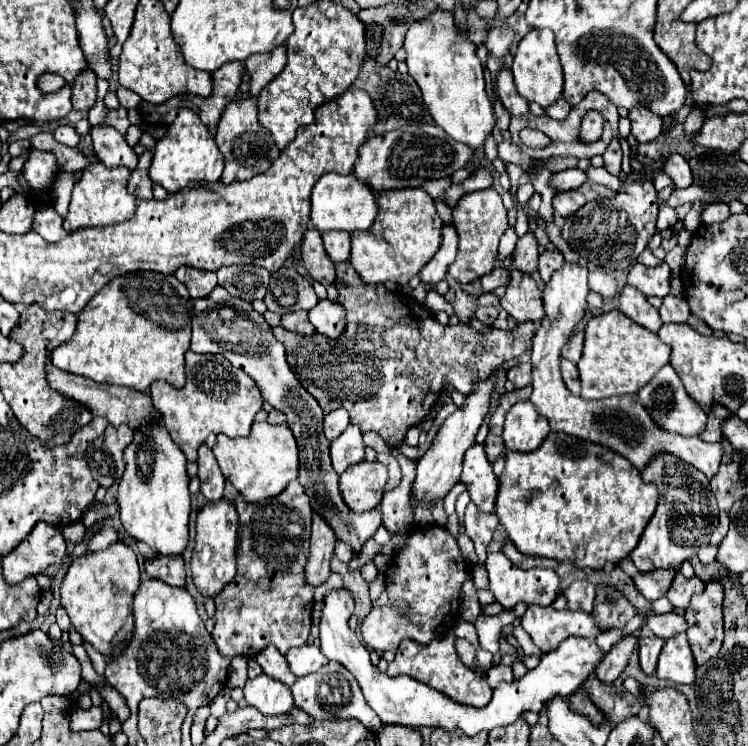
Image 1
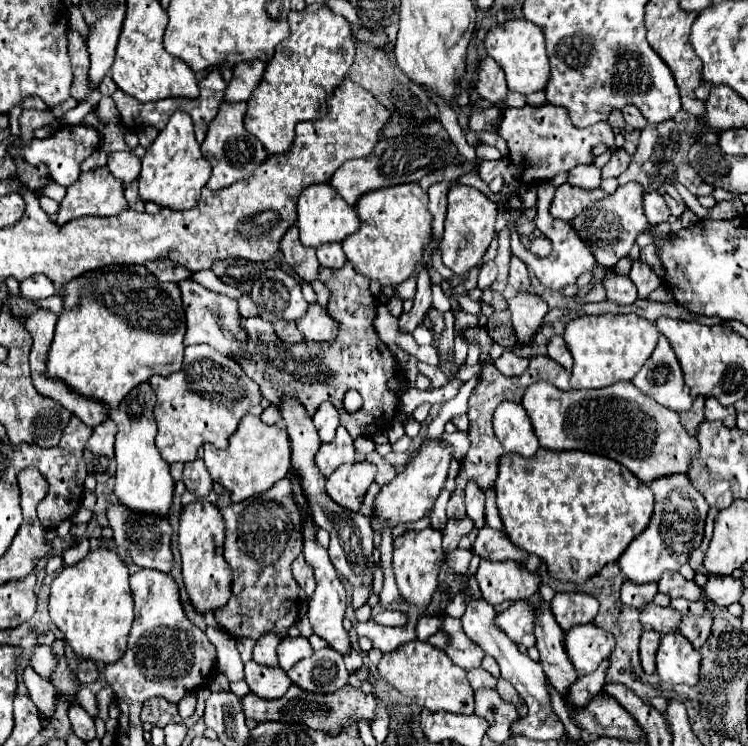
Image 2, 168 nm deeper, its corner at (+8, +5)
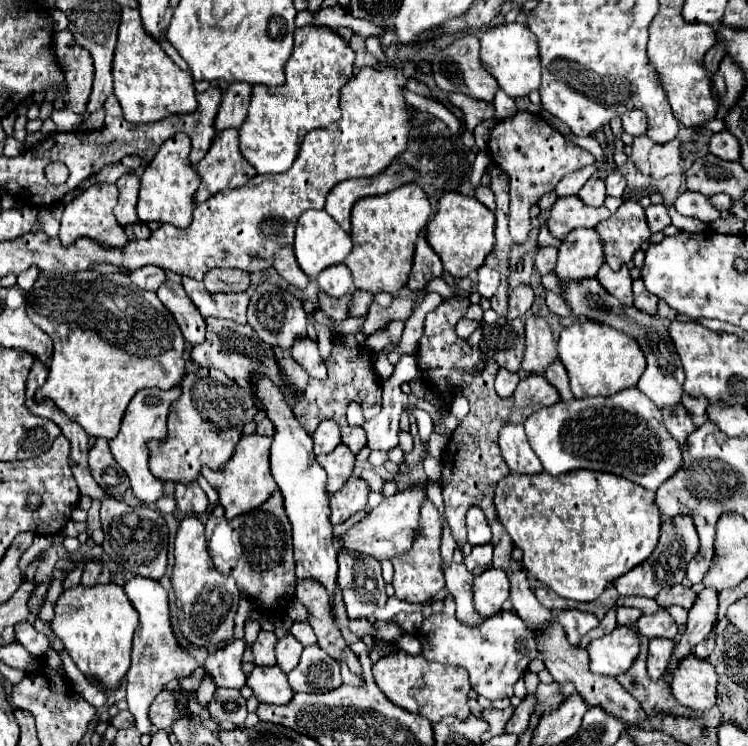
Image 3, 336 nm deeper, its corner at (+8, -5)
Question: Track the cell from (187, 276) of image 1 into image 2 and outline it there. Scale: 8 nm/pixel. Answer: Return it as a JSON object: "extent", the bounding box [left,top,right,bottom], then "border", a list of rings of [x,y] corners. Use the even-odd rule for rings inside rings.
{"extent":[145,260,189,282],"border":[[[157,260],[157,262],[147,262],[145,266],[149,266],[151,274],[159,280],[159,282],[181,282],[185,278],[189,278],[189,270],[181,264],[175,264],[171,260]]]}

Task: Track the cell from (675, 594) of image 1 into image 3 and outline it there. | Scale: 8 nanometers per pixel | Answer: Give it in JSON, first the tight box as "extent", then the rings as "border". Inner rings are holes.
{"extent":[657,584,695,608],"border":[[[675,584],[671,588],[665,588],[657,594],[657,604],[659,606],[671,606],[671,604],[679,604],[683,608],[691,608],[693,606],[693,600],[695,600],[695,592],[691,588],[685,588],[683,584]]]}

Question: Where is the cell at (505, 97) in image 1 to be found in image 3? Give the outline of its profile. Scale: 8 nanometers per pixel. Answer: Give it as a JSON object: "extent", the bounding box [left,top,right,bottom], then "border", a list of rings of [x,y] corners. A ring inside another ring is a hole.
{"extent":[433,36,499,102],"border":[[[463,36],[455,40],[451,46],[439,50],[433,58],[433,76],[439,88],[445,92],[461,92],[471,98],[479,98],[485,102],[493,102],[495,92],[499,90],[497,80],[481,66],[479,60],[479,40],[475,36]]]}

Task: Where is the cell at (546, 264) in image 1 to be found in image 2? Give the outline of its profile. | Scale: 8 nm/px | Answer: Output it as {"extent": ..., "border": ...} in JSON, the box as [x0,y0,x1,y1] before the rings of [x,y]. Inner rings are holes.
{"extent":[529,236,551,258],"border":[[[539,236],[539,238],[533,238],[531,240],[531,244],[529,244],[529,250],[535,254],[535,256],[539,256],[539,258],[543,258],[543,256],[549,256],[549,252],[551,252],[551,242],[545,238],[545,236]]]}

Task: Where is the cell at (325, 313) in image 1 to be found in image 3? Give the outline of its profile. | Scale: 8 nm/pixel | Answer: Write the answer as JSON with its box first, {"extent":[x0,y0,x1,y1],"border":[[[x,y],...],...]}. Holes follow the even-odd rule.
{"extent":[291,336,327,380],"border":[[[309,336],[297,338],[295,344],[293,344],[293,348],[291,348],[291,354],[293,354],[293,358],[295,358],[299,364],[303,364],[303,366],[307,368],[307,372],[309,372],[311,378],[325,380],[327,368],[325,368],[325,360],[321,358],[315,340],[311,340]]]}

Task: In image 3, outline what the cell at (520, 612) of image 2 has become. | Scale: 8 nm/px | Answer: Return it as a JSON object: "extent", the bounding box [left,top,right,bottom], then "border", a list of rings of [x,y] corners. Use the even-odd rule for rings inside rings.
{"extent":[415,596,539,700],"border":[[[451,596],[445,600],[445,608],[439,614],[431,614],[423,620],[415,636],[421,642],[423,656],[427,660],[465,668],[471,676],[471,686],[489,700],[511,698],[513,684],[525,674],[527,664],[539,654],[533,634],[515,612],[499,612],[477,628],[465,628],[455,618],[455,602]]]}

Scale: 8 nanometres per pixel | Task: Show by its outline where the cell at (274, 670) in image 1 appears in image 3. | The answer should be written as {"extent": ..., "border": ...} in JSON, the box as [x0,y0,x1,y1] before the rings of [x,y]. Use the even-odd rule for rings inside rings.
{"extent":[253,630,277,666],"border":[[[261,630],[257,642],[253,644],[253,654],[255,654],[255,664],[257,666],[275,666],[275,644],[277,644],[277,636],[275,632],[267,632]]]}

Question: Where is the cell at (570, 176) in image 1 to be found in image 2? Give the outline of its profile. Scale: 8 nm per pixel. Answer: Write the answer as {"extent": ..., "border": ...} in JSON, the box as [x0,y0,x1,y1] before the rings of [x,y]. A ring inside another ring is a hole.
{"extent":[569,164,601,190],"border":[[[595,164],[575,166],[569,172],[569,184],[571,186],[579,186],[583,190],[595,190],[601,184],[601,170]]]}

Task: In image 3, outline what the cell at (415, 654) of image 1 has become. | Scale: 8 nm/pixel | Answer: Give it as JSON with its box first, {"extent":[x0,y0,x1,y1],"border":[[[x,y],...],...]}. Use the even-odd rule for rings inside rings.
{"extent":[373,650,471,722],"border":[[[401,650],[397,652],[397,656],[383,656],[373,666],[373,676],[381,692],[385,692],[385,696],[393,704],[413,714],[421,714],[431,722],[439,722],[445,716],[457,716],[459,720],[465,720],[471,714],[467,704],[471,682],[465,668],[453,668],[453,666],[429,662],[423,656],[411,656]]]}

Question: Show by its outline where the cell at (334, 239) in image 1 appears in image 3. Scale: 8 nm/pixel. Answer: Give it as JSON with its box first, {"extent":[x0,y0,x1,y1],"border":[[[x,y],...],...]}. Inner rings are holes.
{"extent":[317,264,353,296],"border":[[[345,264],[325,268],[323,272],[319,272],[317,282],[319,282],[319,288],[331,296],[345,296],[353,290],[353,278]]]}

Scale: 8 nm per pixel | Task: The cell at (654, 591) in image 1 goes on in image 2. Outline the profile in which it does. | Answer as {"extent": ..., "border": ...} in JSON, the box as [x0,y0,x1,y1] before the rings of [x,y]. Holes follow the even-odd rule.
{"extent":[621,582,657,610],"border":[[[625,582],[623,588],[621,588],[621,602],[631,606],[631,608],[637,608],[641,610],[645,604],[653,602],[653,596],[657,594],[657,584],[645,584],[645,586],[639,586],[639,584],[633,584],[633,582]]]}

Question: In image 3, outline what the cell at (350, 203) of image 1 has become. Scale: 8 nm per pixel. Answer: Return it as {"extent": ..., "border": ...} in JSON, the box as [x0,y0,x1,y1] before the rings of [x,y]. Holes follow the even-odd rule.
{"extent":[293,210,353,278],"border":[[[307,210],[297,220],[295,244],[293,246],[295,246],[295,256],[297,256],[301,270],[307,276],[317,278],[317,274],[321,270],[325,270],[327,266],[341,264],[349,256],[353,242],[351,242],[351,236],[325,210]]]}

